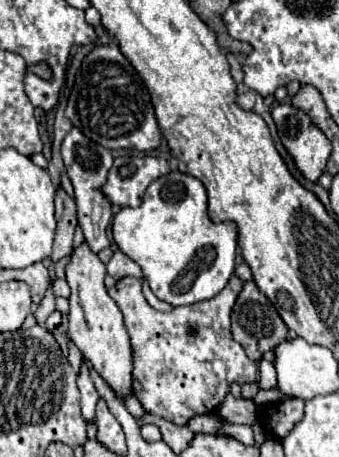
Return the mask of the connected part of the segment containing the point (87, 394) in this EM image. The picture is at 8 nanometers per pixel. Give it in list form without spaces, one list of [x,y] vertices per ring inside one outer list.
[[[82,365],[82,371],[80,371],[80,377],[78,377],[78,389],[80,389],[80,407],[82,407],[82,417],[86,423],[92,423],[96,419],[94,415],[94,407],[98,403],[98,393],[96,393],[96,387],[88,375],[88,367]]]

